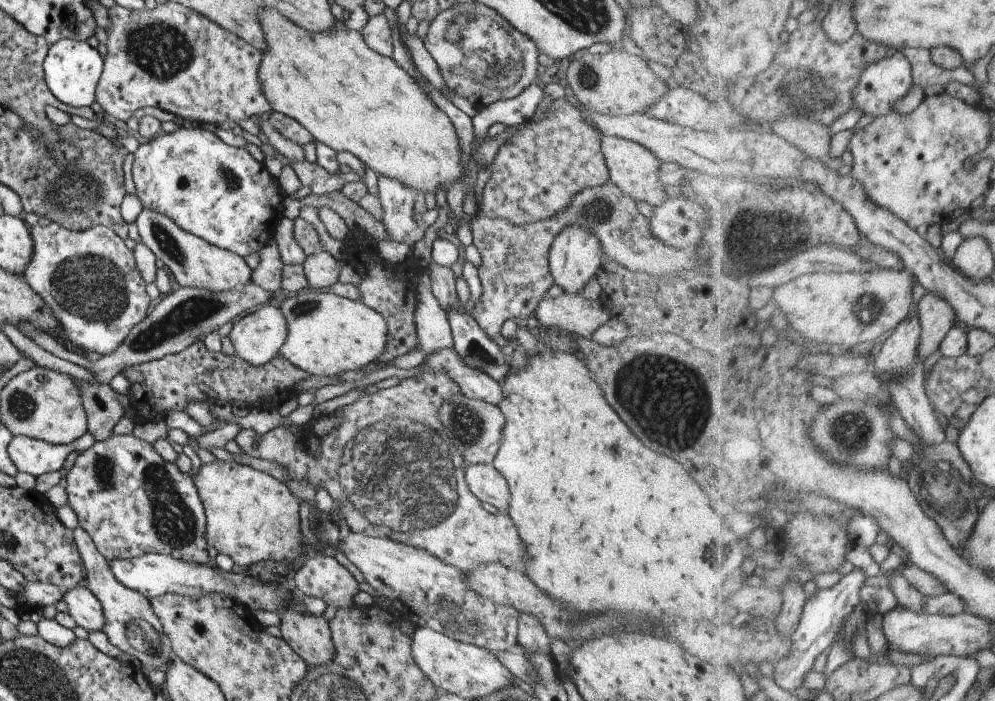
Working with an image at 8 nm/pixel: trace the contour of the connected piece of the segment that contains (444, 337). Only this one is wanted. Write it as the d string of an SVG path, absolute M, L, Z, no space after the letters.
M426 268L417 278L415 286L414 327L419 350L411 350L405 356L395 357L386 366L409 369L418 366L425 356L452 346L452 336L446 314L431 292Z

